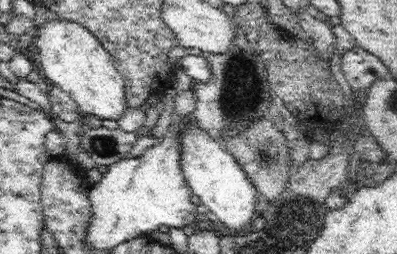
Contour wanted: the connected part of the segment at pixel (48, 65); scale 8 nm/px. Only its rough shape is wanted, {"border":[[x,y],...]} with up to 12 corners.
{"border":[[37,23],[36,67],[82,114],[114,121],[124,79],[87,27]]}

